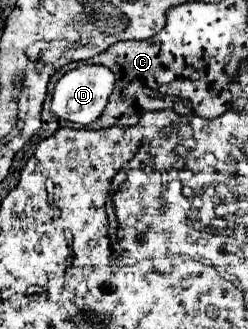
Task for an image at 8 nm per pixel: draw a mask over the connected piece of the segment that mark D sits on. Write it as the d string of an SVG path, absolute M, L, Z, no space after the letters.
M84 64L84 66L78 66L70 72L66 72L56 88L54 88L54 94L52 94L52 112L62 118L62 120L68 120L68 122L76 122L76 124L82 124L82 126L88 126L90 122L94 122L96 118L102 116L104 112L104 106L112 94L112 88L114 88L114 74L110 68L104 68L104 66L96 66L96 64Z

